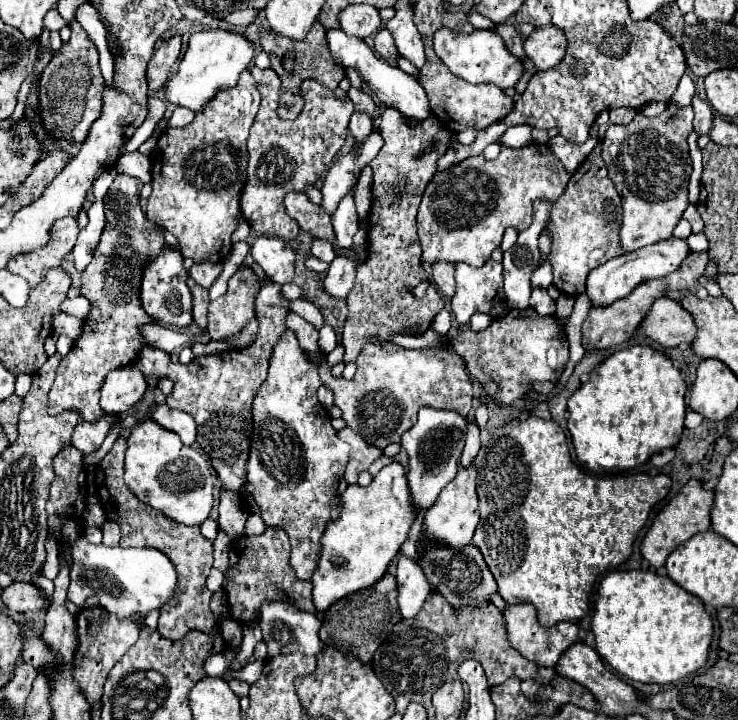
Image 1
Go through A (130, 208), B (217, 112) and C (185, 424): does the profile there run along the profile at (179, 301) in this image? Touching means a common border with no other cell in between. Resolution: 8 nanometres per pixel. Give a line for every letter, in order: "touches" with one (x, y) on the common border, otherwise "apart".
A: touches (140, 283)
B: touches (182, 254)
C: apart

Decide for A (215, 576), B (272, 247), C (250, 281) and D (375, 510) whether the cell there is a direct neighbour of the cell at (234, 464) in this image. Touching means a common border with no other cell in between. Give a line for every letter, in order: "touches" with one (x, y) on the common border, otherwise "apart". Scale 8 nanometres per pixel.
A: apart
B: touches (272, 280)
C: touches (256, 298)
D: apart

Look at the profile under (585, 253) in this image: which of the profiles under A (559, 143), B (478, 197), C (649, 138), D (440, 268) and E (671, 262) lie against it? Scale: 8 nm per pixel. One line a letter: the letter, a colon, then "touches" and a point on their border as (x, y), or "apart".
A: touches (584, 160)
B: touches (564, 189)
C: touches (618, 195)
D: apart
E: touches (596, 267)

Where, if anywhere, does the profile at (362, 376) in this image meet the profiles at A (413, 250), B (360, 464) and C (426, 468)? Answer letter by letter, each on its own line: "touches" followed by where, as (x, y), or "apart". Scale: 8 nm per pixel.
A: touches (360, 350)
B: touches (363, 437)
C: touches (436, 409)

